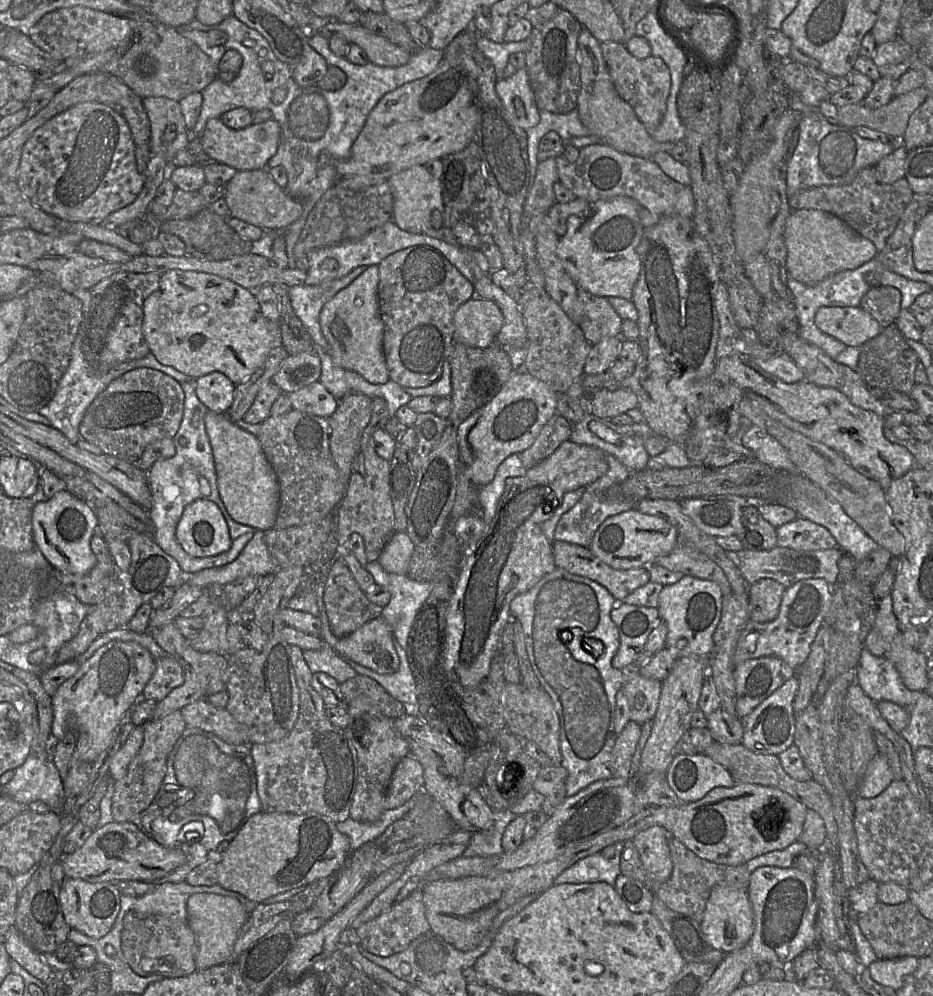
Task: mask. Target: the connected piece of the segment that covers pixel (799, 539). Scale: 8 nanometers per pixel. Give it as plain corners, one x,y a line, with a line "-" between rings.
798,516
776,528
777,546
797,551
836,548
837,542
828,529

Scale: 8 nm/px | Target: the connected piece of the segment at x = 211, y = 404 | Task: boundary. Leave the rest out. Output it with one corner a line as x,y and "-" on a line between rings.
212,372
195,380
199,400
216,413
225,413
232,405
236,385
222,372

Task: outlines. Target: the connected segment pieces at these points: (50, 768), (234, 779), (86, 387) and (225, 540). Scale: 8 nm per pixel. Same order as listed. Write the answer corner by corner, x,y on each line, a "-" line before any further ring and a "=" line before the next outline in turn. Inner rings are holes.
29,754
25,762
14,770
13,778
3,786
2,794
26,804
41,801
62,816
65,800
64,784
50,758
=
186,727
168,756
166,774
159,791
150,806
133,817
131,822
162,846
182,850
186,854
187,860
166,876
147,883
161,885
185,882
187,873
191,868
198,863
204,863
215,855
215,853
211,853
212,851
190,849
190,847
180,844
180,840
184,840
184,838
188,840
184,831
197,829
197,825
203,830
203,824
195,822
198,821
197,814
212,817
220,830
224,834
228,834
239,826
244,826
252,815
261,811
262,805
257,793
257,779
250,745
229,744
211,732
200,728
-
165,793
177,795
176,806
180,807
165,817
165,827
157,828
156,831
151,827
145,827
142,823
145,816
150,814
161,816
162,808
158,806
158,802
=
78,343
74,348
74,358
72,356
69,367
61,380
59,381
57,391
53,399
37,413
48,418
51,421
52,427
61,431
73,444
77,444
81,439
79,432
80,423
84,417
84,414
95,398
103,392
109,384
122,376
124,373
131,371
136,368
153,368
159,370
174,379
179,383
187,382
191,380
188,375
178,371
177,369
163,365
154,356
152,352
148,353
141,359
131,360
127,362
121,362
111,367
106,373
94,373
94,370
90,368
83,357
83,353
=
198,499
189,504
178,523
179,544
193,557
216,556
232,544
225,517
217,504

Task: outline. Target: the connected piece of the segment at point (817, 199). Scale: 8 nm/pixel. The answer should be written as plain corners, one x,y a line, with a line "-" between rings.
871,166
862,169
848,185
803,189
788,198
788,203
792,210
816,209
837,216
861,236
872,241
880,252
895,231
913,195
905,177
893,184
883,184
877,179
875,166

